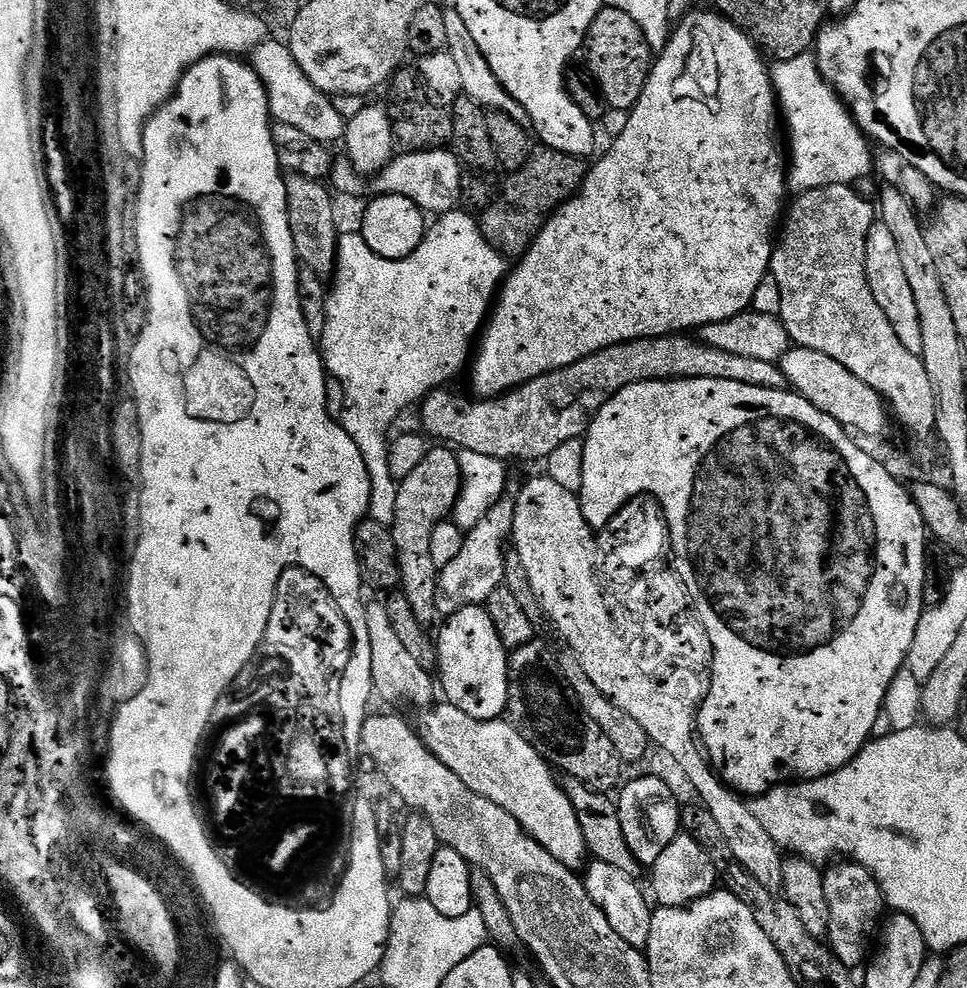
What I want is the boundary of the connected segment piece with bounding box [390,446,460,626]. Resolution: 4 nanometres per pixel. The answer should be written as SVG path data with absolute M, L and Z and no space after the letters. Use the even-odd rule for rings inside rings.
M448 446L429 447L421 464L398 484L398 502L394 509L394 522L390 525L394 546L398 550L398 588L410 602L418 622L425 626L431 625L432 619L437 619L436 590L440 581L440 568L434 554L430 554L430 538L436 527L449 519L459 496L460 458Z

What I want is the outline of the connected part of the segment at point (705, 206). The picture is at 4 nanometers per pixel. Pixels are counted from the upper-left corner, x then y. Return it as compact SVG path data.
M696 11L681 15L680 28L671 29L668 44L653 59L644 89L636 105L629 111L626 130L611 141L612 149L609 150L608 156L602 157L596 165L593 163L589 167L588 176L579 192L548 217L547 224L536 235L536 241L519 257L517 264L520 265L513 272L511 269L507 273L499 289L494 311L479 337L478 347L474 352L474 363L471 365L472 384L476 387L477 397L503 396L505 392L511 392L521 384L528 384L542 374L570 366L598 350L615 344L645 340L647 336L684 334L689 331L687 328L698 330L703 324L722 322L751 309L754 290L758 290L760 283L769 275L774 233L785 207L786 160L785 157L784 160L780 157L780 148L776 145L778 97L772 86L769 65L760 49L750 42L750 38L746 38L742 30L734 27L719 12Z

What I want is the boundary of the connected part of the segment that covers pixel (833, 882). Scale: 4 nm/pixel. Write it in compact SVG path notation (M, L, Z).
M836 862L832 869L825 871L824 894L828 903L827 947L850 970L863 965L869 959L882 924L880 915L886 912L886 901L878 882L861 864Z

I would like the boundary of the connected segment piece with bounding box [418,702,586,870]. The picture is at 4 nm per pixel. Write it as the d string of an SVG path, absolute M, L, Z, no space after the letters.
M438 704L429 707L424 721L418 724L418 735L426 747L454 770L470 790L482 794L482 798L490 798L490 802L509 812L558 862L573 870L579 869L579 864L585 863L586 849L578 808L573 797L568 797L552 777L554 772L548 761L536 753L507 719L475 720L452 704Z

